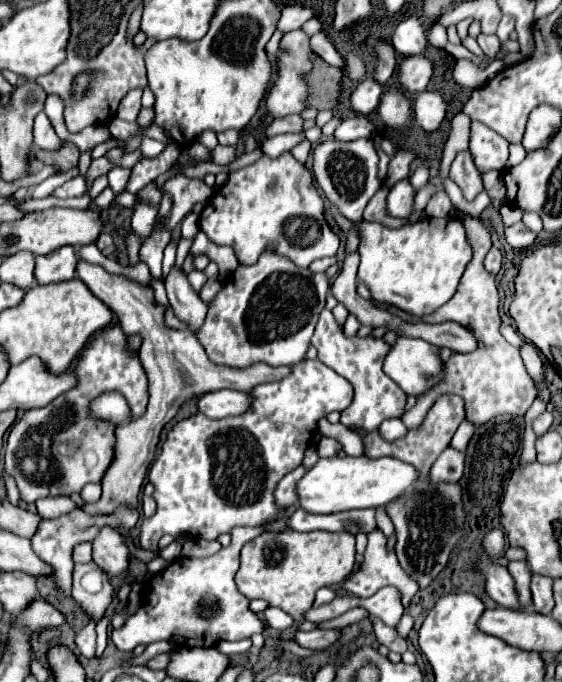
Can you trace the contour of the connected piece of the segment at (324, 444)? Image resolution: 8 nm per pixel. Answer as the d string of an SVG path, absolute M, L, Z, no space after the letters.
M321 438L319 444L317 444L317 452L319 452L319 456L325 456L325 458L337 456L339 450L341 450L341 444L339 444L335 438Z

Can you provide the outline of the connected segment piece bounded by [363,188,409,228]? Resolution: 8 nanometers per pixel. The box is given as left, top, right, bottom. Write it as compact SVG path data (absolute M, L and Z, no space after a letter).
M381 188L367 204L365 208L365 216L363 220L365 222L379 222L387 228L401 228L405 224L409 224L407 220L403 218L393 218L389 212L387 212L387 194L389 194L389 188Z

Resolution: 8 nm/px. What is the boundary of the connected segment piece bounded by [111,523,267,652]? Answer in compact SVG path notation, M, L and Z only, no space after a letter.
M267 523L256 527L237 527L231 530L233 540L209 558L179 558L145 582L141 608L125 620L121 628L111 634L113 644L120 651L132 652L139 644L157 640L171 640L185 646L215 646L219 640L243 640L265 630L265 622L249 610L249 600L235 586L235 572L239 568L239 550L247 542L265 531Z

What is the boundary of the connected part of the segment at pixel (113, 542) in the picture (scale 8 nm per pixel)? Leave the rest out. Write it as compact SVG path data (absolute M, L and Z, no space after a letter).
M103 528L93 540L93 562L111 578L121 576L129 568L129 548L123 536L113 528Z

